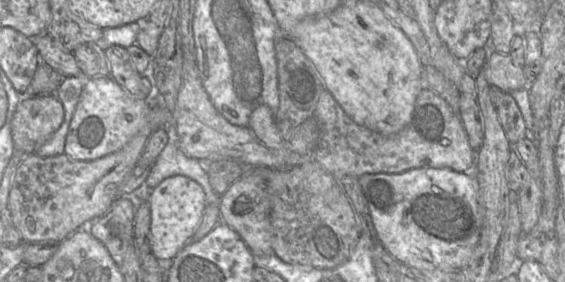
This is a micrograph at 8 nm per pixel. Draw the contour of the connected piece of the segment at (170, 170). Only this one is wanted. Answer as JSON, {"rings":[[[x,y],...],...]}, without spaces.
{"rings":[[[174,124],[166,125],[165,128],[168,134],[168,142],[151,166],[145,181],[146,187],[152,189],[167,177],[184,175],[202,186],[205,191],[207,204],[219,205],[222,195],[214,191],[208,172],[204,167],[209,162],[199,161],[183,153],[178,144],[178,136]]]}

